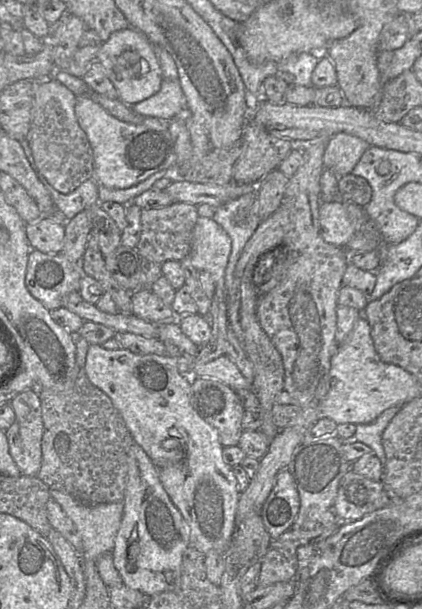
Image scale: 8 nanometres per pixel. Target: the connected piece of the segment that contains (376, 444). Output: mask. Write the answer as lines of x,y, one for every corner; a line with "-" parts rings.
396,405
384,410
370,423
356,425
355,434
351,437
353,442
361,442
370,447
383,466
385,466
386,459
382,445
382,433
391,419
399,412
401,406

